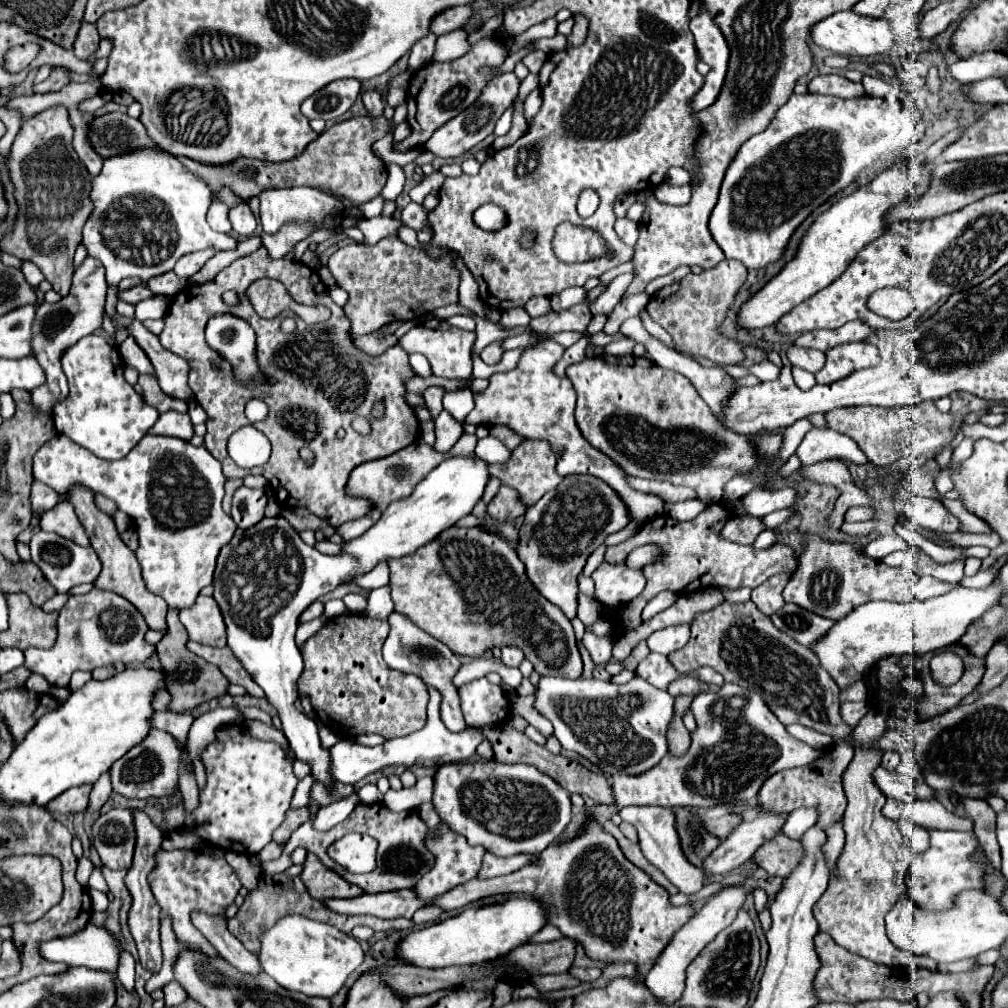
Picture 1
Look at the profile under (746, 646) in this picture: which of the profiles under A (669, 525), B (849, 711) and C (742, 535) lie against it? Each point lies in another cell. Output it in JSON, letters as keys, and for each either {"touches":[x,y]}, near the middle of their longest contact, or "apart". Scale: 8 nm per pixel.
{"A":{"touches":[770,576]},"B":{"touches":[844,718]},"C":"apart"}

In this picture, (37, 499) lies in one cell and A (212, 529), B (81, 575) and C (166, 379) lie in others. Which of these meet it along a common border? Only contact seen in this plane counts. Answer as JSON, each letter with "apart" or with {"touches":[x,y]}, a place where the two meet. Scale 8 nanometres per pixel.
{"A":{"touches":[48,487]},"B":"apart","C":"apart"}

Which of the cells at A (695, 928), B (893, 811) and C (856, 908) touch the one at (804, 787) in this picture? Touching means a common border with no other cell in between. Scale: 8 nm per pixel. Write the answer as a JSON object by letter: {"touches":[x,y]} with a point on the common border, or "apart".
{"A":"apart","B":"apart","C":{"touches":[842,786]}}

